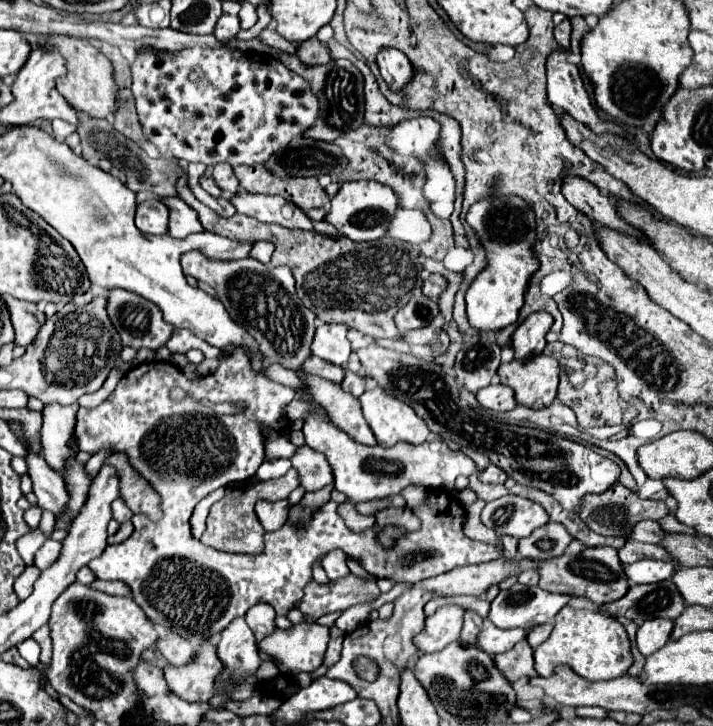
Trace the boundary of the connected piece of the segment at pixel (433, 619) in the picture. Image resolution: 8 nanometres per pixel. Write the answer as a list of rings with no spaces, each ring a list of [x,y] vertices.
[[[444,606],[434,616],[428,616],[424,622],[422,632],[414,636],[414,646],[420,652],[438,652],[450,642],[458,640],[462,630],[464,608],[458,606]]]

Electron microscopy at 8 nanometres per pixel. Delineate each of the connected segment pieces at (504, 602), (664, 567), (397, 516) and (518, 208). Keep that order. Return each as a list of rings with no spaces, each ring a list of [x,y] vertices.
[[[514,584],[494,598],[488,620],[502,628],[534,628],[552,622],[558,610],[570,600],[572,596],[568,594],[552,594],[538,586]]]
[[[644,558],[626,568],[626,576],[632,584],[650,584],[650,582],[662,582],[668,580],[674,572],[672,562],[662,562],[662,560],[652,560]]]
[[[387,508],[376,514],[376,522],[382,527],[387,524],[398,524],[409,531],[420,528],[420,521],[407,508]]]
[[[490,196],[474,202],[470,210],[466,212],[466,226],[474,230],[478,236],[482,248],[486,250],[486,268],[474,278],[466,292],[466,310],[470,324],[480,330],[500,330],[518,318],[518,310],[524,304],[524,294],[528,290],[528,282],[532,274],[538,270],[538,256],[534,252],[534,242],[536,242],[536,222],[534,222],[534,210],[520,198],[520,196]]]

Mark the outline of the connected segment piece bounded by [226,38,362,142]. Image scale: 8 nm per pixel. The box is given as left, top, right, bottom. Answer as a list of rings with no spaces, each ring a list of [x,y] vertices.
[[[230,40],[230,44],[226,44],[228,48],[238,48],[238,50],[256,50],[262,54],[270,54],[276,58],[282,58],[284,64],[288,64],[288,68],[292,72],[298,72],[302,78],[306,78],[310,90],[318,96],[320,102],[320,112],[318,118],[314,122],[312,128],[308,128],[302,136],[304,138],[312,138],[312,140],[322,140],[322,142],[332,142],[334,138],[358,128],[362,124],[362,74],[358,72],[356,66],[352,66],[352,62],[348,60],[336,60],[330,62],[326,66],[314,66],[310,70],[306,70],[306,66],[302,66],[298,62],[298,58],[294,58],[294,54],[276,54],[272,50],[268,50],[266,46],[260,44],[260,40],[250,40],[250,42],[238,42],[238,40]]]

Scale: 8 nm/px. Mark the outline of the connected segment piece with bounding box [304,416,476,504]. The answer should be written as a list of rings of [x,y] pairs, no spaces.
[[[310,416],[304,422],[304,438],[306,444],[324,454],[332,474],[336,490],[344,492],[354,504],[366,500],[378,500],[386,496],[400,494],[402,488],[408,484],[422,484],[422,486],[438,486],[440,490],[454,490],[454,480],[464,474],[470,476],[476,472],[476,464],[462,452],[452,452],[446,442],[432,440],[422,444],[408,444],[398,442],[394,448],[380,448],[380,446],[362,446],[352,442],[348,434],[342,434],[332,422],[324,422],[318,416]]]

